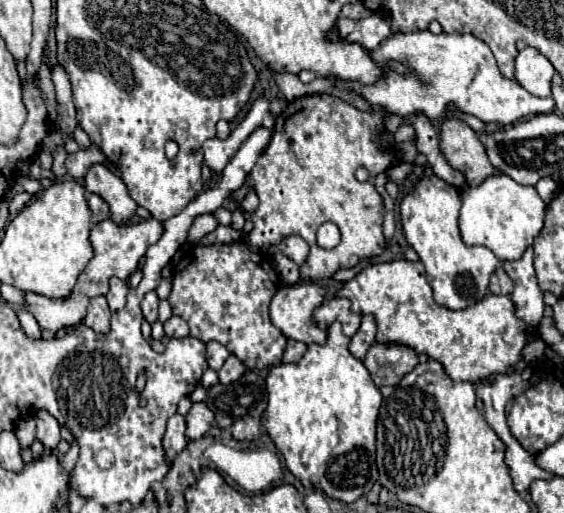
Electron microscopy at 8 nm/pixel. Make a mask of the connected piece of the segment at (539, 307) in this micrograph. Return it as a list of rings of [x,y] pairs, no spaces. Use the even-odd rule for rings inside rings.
[[[528,248],[520,260],[504,262],[504,270],[514,282],[514,292],[510,298],[516,304],[516,316],[522,318],[530,328],[536,328],[544,314],[544,292],[538,284],[532,258],[534,252]]]

